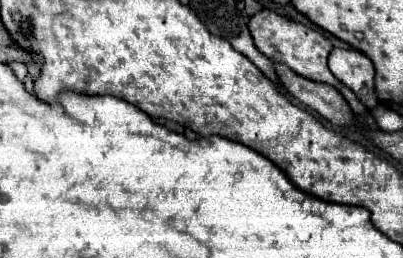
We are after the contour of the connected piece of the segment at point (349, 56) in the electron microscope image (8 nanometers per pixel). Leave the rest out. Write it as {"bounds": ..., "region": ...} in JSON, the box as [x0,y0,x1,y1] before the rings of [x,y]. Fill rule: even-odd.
{"bounds":[328,48,378,108],"region":[[[334,48],[328,58],[332,74],[348,86],[366,108],[376,108],[378,100],[374,94],[374,66],[372,62],[352,48]]]}

